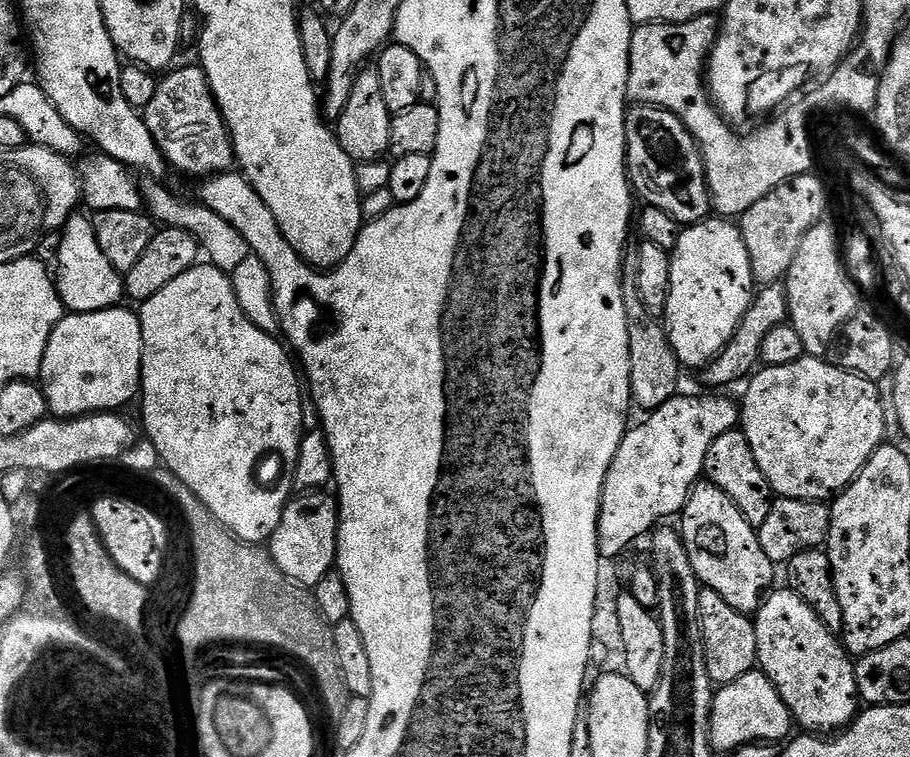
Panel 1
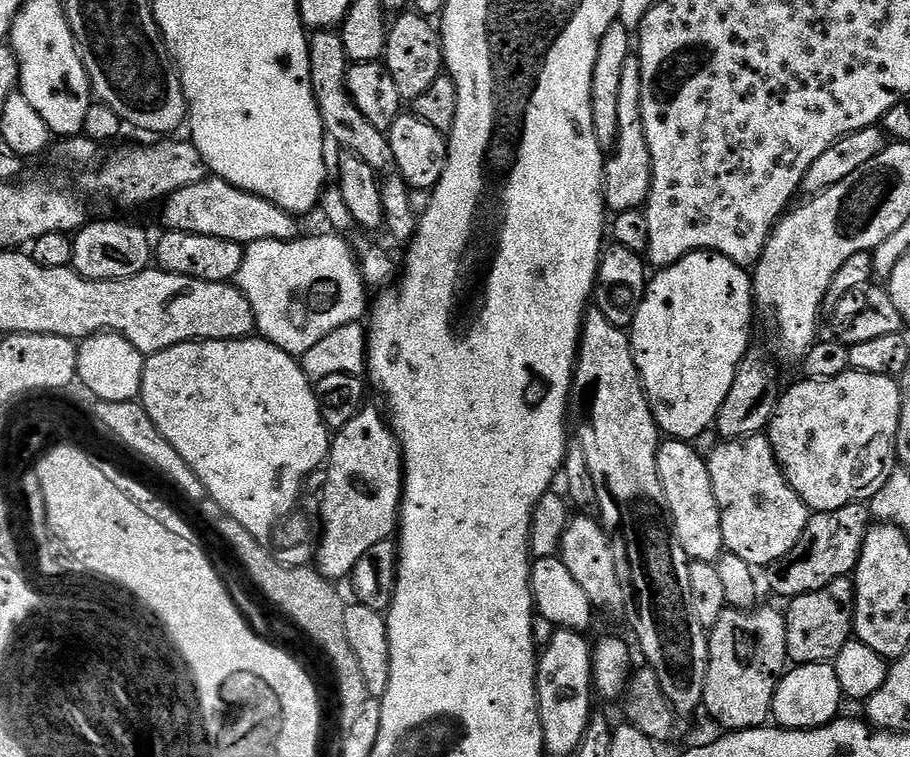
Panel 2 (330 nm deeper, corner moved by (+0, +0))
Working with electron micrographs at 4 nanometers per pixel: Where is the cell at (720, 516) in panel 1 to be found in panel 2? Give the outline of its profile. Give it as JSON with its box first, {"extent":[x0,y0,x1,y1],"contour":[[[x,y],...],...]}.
{"extent":[656,439,725,562],"contour":[[[665,439],[656,459],[658,478],[662,482],[664,503],[668,506],[672,527],[689,561],[715,562],[725,551],[720,511],[710,486],[708,461],[692,448],[695,447],[687,440]]]}

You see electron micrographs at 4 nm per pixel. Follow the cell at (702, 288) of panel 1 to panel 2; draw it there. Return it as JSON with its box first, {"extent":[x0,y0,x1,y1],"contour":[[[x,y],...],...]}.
{"extent":[630,252,754,442],"contour":[[[692,252],[678,262],[671,264],[670,267],[659,269],[651,277],[648,291],[644,293],[642,302],[636,311],[636,317],[630,329],[630,339],[636,369],[644,387],[644,397],[648,400],[650,410],[656,419],[656,425],[660,427],[660,431],[665,437],[673,440],[696,442],[696,439],[707,428],[709,431],[715,425],[718,410],[722,406],[722,402],[726,402],[726,394],[730,394],[730,386],[734,386],[734,378],[736,377],[738,366],[743,362],[744,355],[748,353],[750,347],[748,339],[752,336],[752,312],[754,313],[754,297],[752,294],[752,277],[749,269],[730,262],[730,258],[726,258],[717,252]]]}

